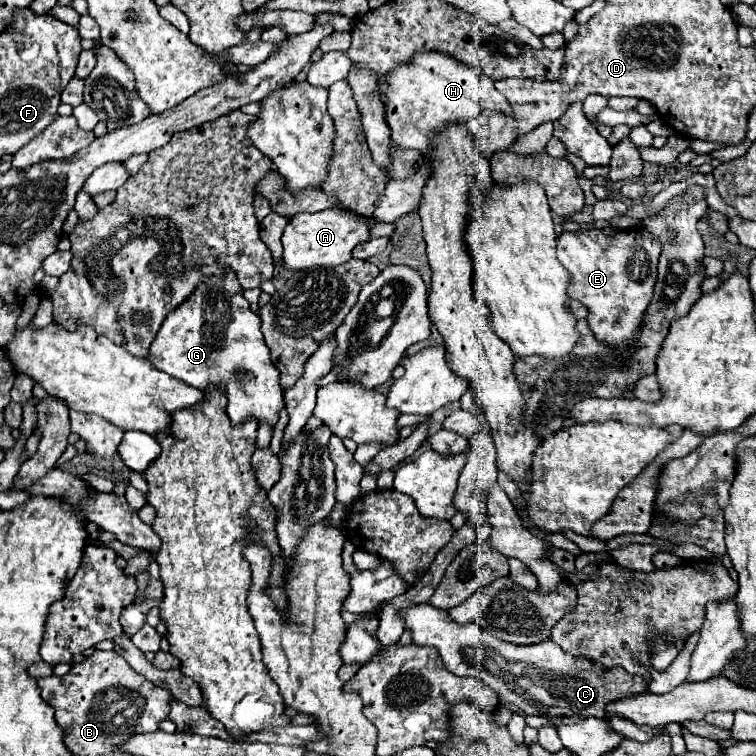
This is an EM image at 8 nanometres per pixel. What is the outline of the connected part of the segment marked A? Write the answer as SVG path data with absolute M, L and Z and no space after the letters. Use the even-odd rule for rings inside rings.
M322 210L316 214L300 214L292 216L284 228L282 236L282 266L288 270L308 270L316 266L340 266L352 258L354 246L368 240L370 226L352 216L346 210Z

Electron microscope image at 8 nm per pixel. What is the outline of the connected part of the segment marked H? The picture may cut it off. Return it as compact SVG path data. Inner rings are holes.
M416 52L414 60L398 64L386 76L386 122L392 130L392 142L398 148L414 148L424 156L438 130L448 122L468 122L480 110L500 110L510 114L508 100L494 88L494 82L478 68L460 64L446 52Z

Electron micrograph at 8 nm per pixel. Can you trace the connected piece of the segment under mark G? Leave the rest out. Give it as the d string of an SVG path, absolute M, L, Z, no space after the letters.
M226 270L226 274L210 276L208 280L202 280L196 292L188 296L184 306L174 308L168 318L164 318L152 346L148 360L162 372L206 392L214 386L226 386L228 394L228 416L232 424L244 422L244 418L254 416L256 420L266 420L270 426L278 422L278 412L284 406L284 390L280 388L280 372L270 360L270 350L264 342L264 336L260 332L260 318L256 312L250 310L248 300L242 296L244 290L240 290L240 284L236 280L236 274L232 270Z

